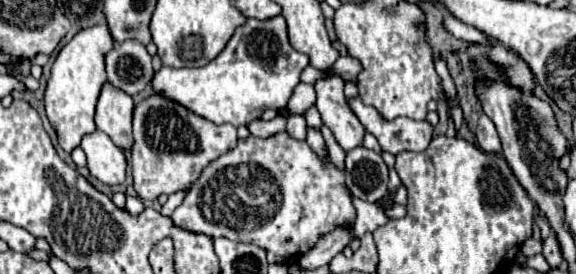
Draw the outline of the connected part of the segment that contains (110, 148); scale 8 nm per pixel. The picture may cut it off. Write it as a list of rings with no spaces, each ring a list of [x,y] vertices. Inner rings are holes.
[[[95,130],[93,134],[89,134],[81,140],[81,148],[87,154],[89,172],[99,182],[109,184],[109,186],[117,186],[117,184],[125,182],[127,158],[121,152],[121,148],[117,148],[113,144],[113,140],[109,140],[109,136]]]

